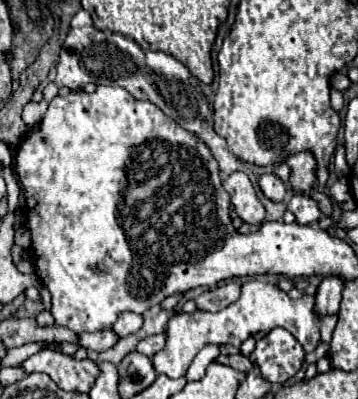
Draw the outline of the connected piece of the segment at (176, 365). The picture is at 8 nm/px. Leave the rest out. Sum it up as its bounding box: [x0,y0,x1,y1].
[152,281,320,379]

